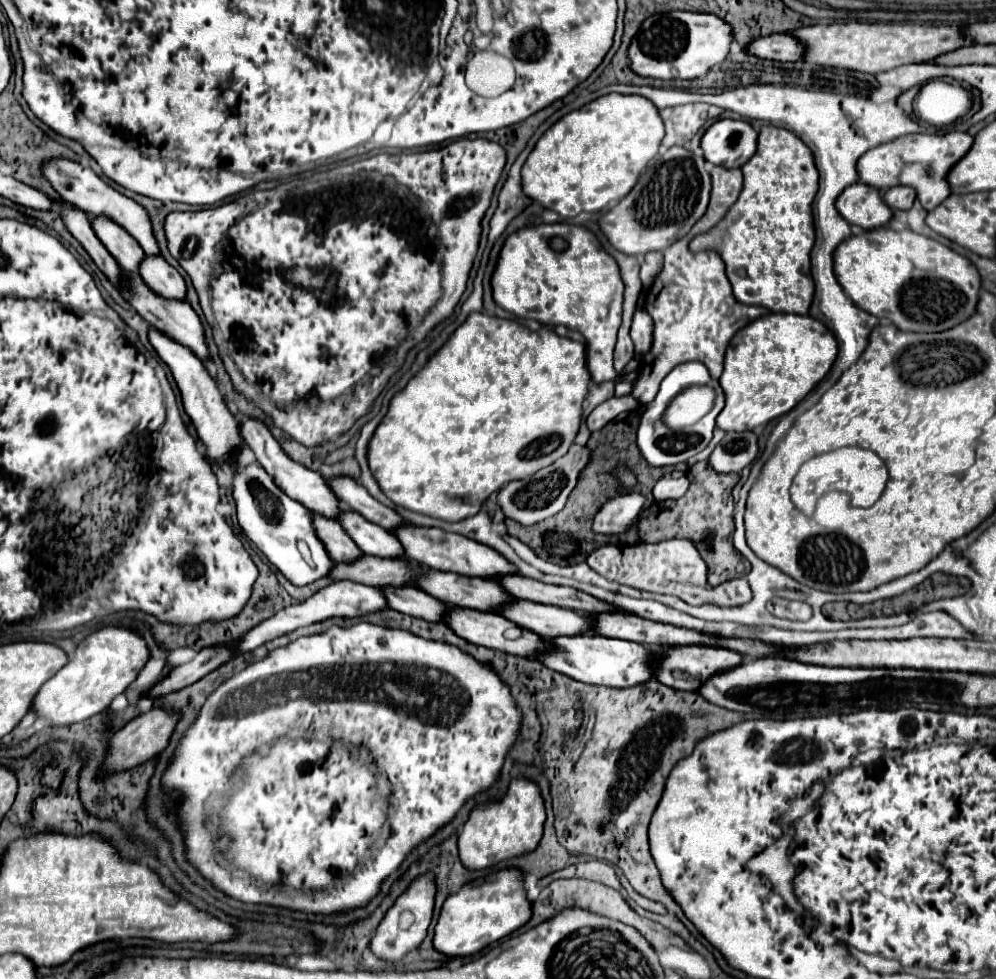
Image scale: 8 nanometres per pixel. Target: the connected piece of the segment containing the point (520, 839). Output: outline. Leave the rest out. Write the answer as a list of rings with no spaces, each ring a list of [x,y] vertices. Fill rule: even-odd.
[[[513,780],[507,796],[497,804],[485,804],[471,812],[469,822],[459,834],[459,858],[467,870],[493,868],[505,858],[517,858],[533,852],[543,836],[545,806],[539,788],[533,782]]]

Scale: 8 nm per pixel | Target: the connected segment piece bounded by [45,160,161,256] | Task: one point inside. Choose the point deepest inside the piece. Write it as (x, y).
(78, 184)

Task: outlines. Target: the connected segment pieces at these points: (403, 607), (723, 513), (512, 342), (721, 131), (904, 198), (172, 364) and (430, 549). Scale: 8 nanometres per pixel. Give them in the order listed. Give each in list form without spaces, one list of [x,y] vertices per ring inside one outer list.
[[[383,586],[379,590],[391,608],[401,610],[403,614],[417,614],[417,618],[425,618],[429,622],[441,622],[445,610],[449,608],[447,604],[441,604],[439,600],[417,588]]]
[[[697,462],[687,470],[689,490],[679,500],[663,500],[653,502],[639,514],[637,532],[643,542],[663,542],[671,538],[687,538],[691,540],[701,558],[709,566],[709,582],[721,584],[725,580],[743,576],[743,556],[733,546],[733,496],[731,490],[739,482],[739,474],[713,474],[707,462]]]
[[[483,312],[469,314],[467,320],[449,336],[449,340],[409,380],[409,384],[391,398],[389,410],[383,416],[383,420],[379,422],[379,426],[375,428],[371,440],[369,440],[369,446],[367,446],[369,470],[371,470],[373,478],[377,480],[379,488],[383,490],[383,494],[393,504],[407,508],[407,510],[413,510],[413,512],[419,512],[419,514],[425,514],[425,516],[449,520],[449,522],[465,520],[465,518],[477,514],[481,504],[493,492],[497,492],[501,486],[505,486],[511,480],[519,480],[519,478],[535,474],[537,470],[553,464],[557,458],[561,458],[569,450],[569,446],[573,444],[573,440],[579,432],[581,414],[583,414],[581,404],[583,404],[583,398],[587,394],[589,380],[591,380],[591,376],[589,376],[589,370],[585,364],[585,346],[581,342],[561,338],[549,328],[541,328],[541,330],[533,332],[533,330],[517,324],[515,320],[501,320],[497,316],[489,316]]]
[[[717,120],[701,138],[707,162],[723,168],[741,168],[757,148],[757,132],[745,120]]]
[[[893,186],[885,192],[885,202],[897,210],[909,210],[915,200],[915,190],[909,186]]]
[[[151,328],[149,330],[149,340],[153,344],[153,348],[157,350],[157,354],[161,356],[161,360],[171,368],[173,378],[181,390],[181,398],[183,398],[183,408],[185,412],[191,416],[199,438],[203,440],[203,444],[207,446],[207,460],[215,462],[221,460],[225,462],[225,458],[241,446],[241,434],[239,434],[239,422],[237,418],[229,412],[223,396],[217,390],[215,380],[209,376],[205,364],[185,346],[173,342],[171,338],[167,338],[165,334],[161,334],[159,330]]]
[[[403,524],[391,532],[403,544],[405,556],[409,560],[415,560],[415,562],[435,568],[435,570],[455,572],[455,574],[463,574],[463,576],[479,576],[479,578],[493,578],[493,576],[517,572],[517,568],[513,564],[509,564],[501,554],[497,554],[489,546],[469,540],[461,534],[451,534],[441,528],[425,528],[425,526],[415,526],[415,524],[407,524],[407,526]]]

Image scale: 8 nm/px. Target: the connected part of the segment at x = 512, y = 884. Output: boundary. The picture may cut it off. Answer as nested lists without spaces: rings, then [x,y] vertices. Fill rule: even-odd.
[[[501,870],[473,884],[465,884],[457,894],[451,894],[445,900],[435,926],[433,948],[449,958],[473,956],[521,928],[529,918],[531,904],[525,896],[523,876],[517,874],[517,870]]]

